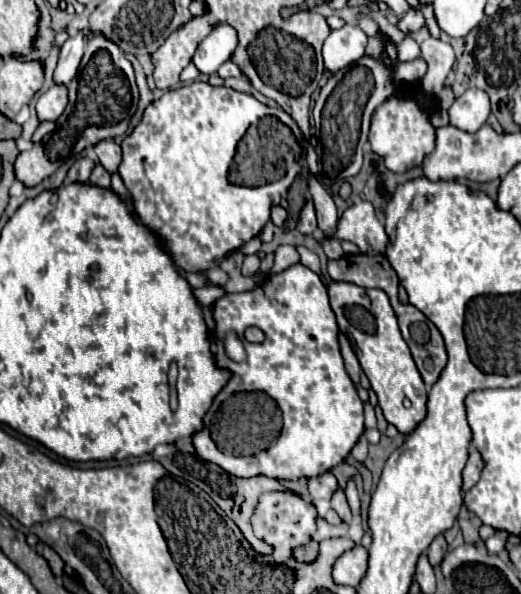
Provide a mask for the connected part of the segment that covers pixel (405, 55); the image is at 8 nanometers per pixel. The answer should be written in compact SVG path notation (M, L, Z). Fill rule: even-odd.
M404 37L398 45L398 61L414 61L420 57L420 45L412 37Z

